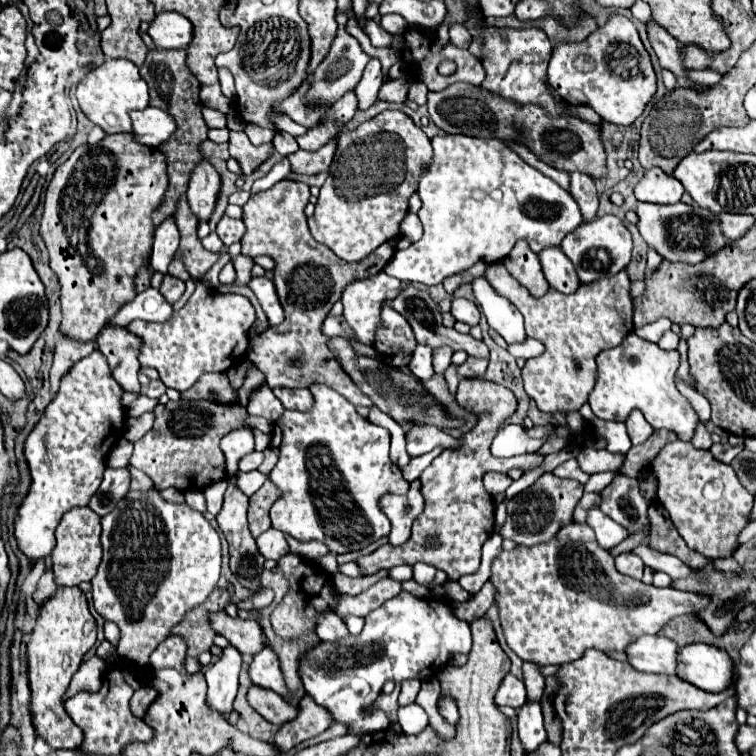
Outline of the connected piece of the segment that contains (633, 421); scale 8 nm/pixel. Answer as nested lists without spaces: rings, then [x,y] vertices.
[[[639,410],[631,412],[625,426],[627,426],[627,434],[629,434],[631,444],[641,444],[653,434],[653,428],[647,424],[647,420],[643,418],[643,414]]]

